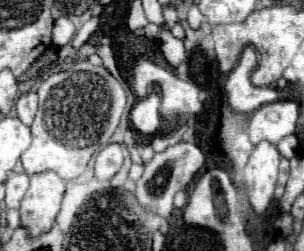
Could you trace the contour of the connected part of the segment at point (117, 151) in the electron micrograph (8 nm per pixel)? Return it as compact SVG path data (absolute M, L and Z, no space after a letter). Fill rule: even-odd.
M108 144L98 156L96 156L96 178L98 180L110 180L124 162L124 146L120 144Z

